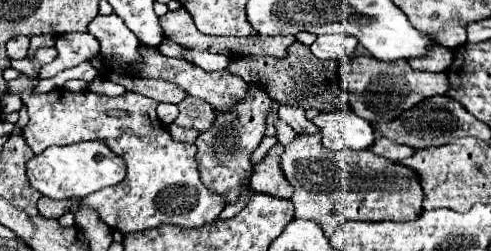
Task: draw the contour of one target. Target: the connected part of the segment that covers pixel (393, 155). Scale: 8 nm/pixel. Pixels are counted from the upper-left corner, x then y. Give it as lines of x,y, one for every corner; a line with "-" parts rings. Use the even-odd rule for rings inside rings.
376,133
376,139
374,139
374,145
370,147
370,151
380,155
380,157
386,157
390,161
400,161
400,159
406,159
406,157
410,157
414,153
414,149
410,149
406,145
398,145
398,143
386,139
380,133

